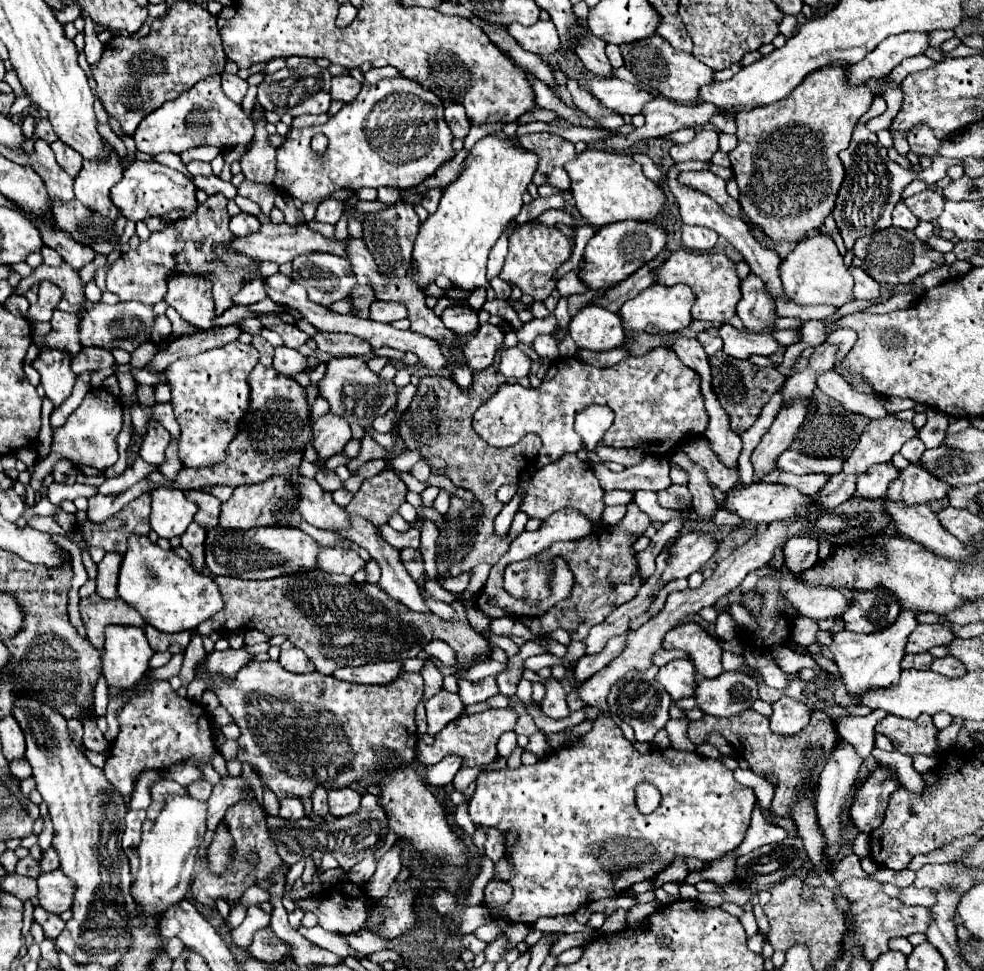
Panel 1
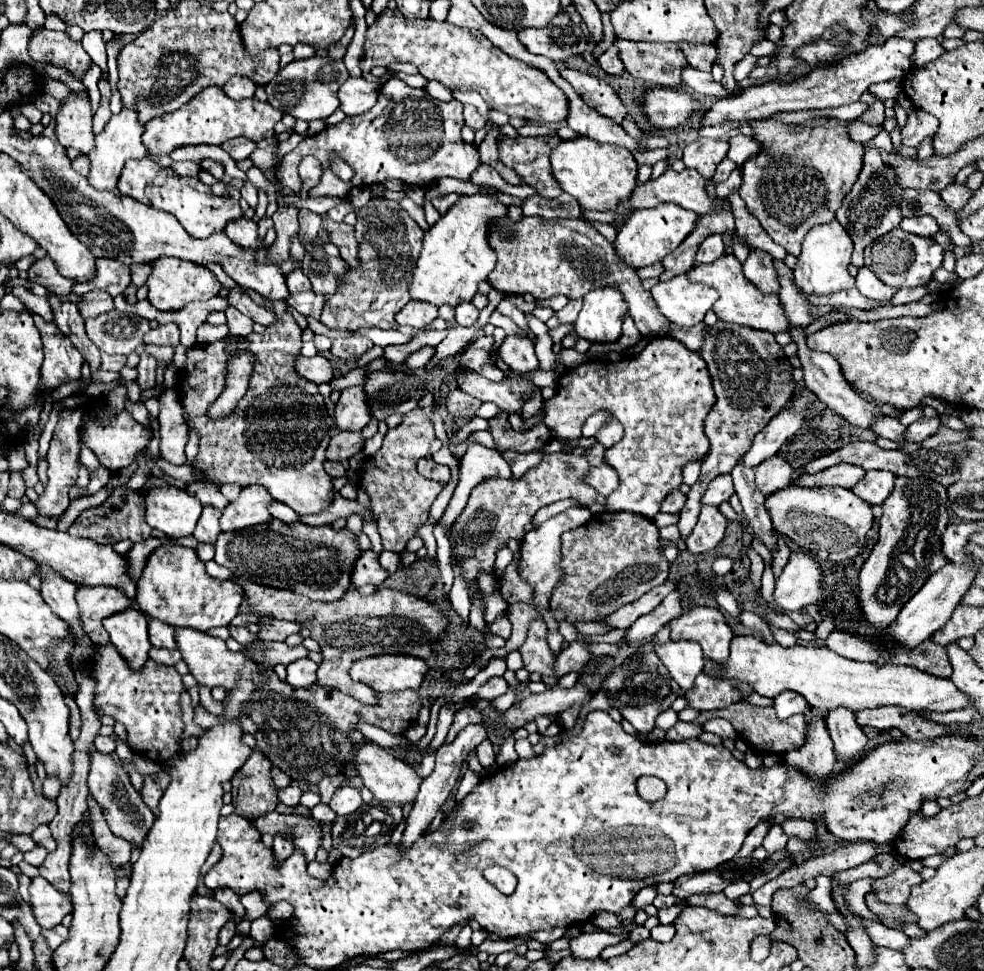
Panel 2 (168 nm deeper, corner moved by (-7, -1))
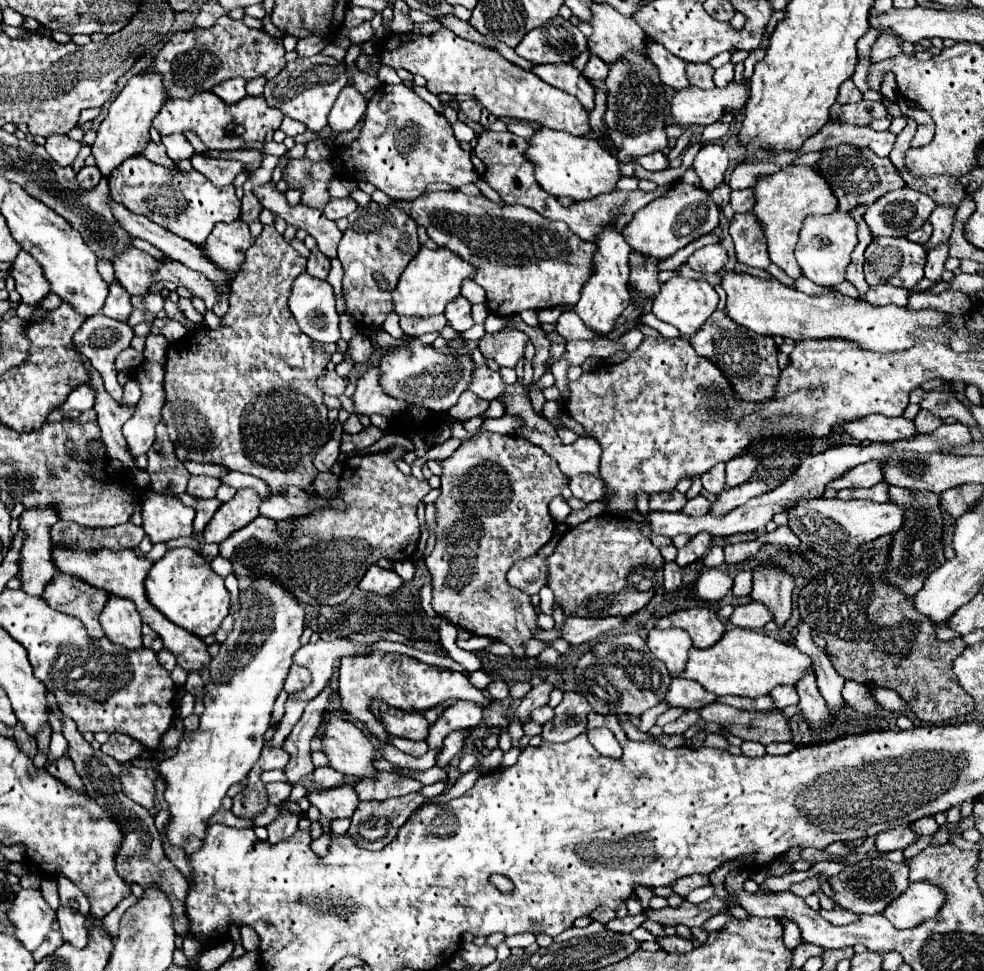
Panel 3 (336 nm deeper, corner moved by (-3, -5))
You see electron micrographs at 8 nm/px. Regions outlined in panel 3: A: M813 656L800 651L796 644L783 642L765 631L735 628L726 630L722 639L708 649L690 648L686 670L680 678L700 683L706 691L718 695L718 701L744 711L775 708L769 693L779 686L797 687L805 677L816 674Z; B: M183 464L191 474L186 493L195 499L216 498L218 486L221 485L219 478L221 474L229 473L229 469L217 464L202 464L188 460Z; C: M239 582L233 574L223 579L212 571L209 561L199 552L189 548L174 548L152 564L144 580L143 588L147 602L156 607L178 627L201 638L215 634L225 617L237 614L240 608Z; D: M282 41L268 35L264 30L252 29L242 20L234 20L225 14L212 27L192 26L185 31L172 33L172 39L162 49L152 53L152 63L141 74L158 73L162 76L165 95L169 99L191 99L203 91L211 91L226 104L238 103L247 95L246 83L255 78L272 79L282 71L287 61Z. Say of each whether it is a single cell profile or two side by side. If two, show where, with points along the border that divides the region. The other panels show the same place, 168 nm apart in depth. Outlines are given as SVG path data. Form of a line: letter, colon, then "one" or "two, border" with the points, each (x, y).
A: two, border (768, 694), (756, 697), (740, 697), (735, 694), (728, 694), (718, 697)
B: two, border (191, 475), (203, 474), (218, 478)
C: two, border (224, 579), (225, 588), (230, 596), (230, 613)
D: two, border (246, 82), (242, 77), (230, 78), (220, 82), (211, 91)

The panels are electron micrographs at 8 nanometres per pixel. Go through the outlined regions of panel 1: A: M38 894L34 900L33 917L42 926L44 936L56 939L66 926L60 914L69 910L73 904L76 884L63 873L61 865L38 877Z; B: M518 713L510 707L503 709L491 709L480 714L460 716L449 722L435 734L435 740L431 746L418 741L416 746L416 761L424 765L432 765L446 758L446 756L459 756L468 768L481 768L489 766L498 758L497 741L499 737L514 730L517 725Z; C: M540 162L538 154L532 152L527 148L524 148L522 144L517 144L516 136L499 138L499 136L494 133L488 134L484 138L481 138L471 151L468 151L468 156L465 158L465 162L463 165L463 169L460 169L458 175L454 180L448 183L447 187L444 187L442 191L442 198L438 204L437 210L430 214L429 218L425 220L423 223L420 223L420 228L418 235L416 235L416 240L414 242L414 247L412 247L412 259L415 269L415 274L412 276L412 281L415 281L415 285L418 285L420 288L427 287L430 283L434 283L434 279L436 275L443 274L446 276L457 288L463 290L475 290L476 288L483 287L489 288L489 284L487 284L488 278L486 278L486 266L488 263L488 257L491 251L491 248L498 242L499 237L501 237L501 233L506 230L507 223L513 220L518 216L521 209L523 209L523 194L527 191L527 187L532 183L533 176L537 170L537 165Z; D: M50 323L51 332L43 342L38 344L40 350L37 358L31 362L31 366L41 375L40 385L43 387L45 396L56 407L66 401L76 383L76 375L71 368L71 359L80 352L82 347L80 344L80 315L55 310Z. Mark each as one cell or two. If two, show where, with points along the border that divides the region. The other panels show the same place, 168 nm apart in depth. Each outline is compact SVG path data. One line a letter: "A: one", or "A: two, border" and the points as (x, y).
A: two, border (35, 904), (47, 909), (58, 915)
B: one
C: one
D: two, border (40, 349), (44, 346), (47, 348), (65, 349), (72, 356)

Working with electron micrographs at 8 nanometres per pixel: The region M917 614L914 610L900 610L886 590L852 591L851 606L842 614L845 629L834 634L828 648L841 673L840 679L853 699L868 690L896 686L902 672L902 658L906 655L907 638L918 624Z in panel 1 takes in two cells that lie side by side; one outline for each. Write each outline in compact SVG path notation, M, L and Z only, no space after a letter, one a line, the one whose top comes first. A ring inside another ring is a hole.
M855 590L852 591L851 606L842 616L848 631L873 634L895 623L899 611L899 605L886 590Z
M900 610L895 623L873 634L858 634L847 629L834 634L832 644L828 648L841 673L840 679L853 699L868 690L896 686L902 672L902 658L906 655L904 648L907 638L918 624L915 619L917 614L914 610Z

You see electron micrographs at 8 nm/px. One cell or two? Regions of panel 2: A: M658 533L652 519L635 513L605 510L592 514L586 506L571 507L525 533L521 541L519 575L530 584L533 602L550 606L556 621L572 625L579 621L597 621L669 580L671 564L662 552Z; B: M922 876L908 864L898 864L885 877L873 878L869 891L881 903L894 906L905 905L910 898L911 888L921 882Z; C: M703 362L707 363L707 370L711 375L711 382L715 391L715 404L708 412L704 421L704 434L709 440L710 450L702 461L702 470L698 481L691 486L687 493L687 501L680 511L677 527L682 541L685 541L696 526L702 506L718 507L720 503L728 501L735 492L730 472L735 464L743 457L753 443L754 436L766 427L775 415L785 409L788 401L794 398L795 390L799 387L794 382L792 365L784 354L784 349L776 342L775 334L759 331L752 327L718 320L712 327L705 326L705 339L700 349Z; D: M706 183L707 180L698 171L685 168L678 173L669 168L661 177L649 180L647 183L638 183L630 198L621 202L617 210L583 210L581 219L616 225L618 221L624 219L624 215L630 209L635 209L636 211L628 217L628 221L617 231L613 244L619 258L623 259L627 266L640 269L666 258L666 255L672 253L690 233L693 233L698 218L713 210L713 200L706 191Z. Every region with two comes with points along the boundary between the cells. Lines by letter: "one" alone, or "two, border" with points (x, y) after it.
A: two, border (593, 514), (560, 537), (558, 564), (562, 576), (553, 589), (549, 605)
B: one
C: two, border (728, 474), (718, 474), (707, 485), (700, 499), (703, 505)
D: two, border (636, 210), (655, 206), (660, 202), (674, 202), (686, 209), (695, 211), (700, 216)

